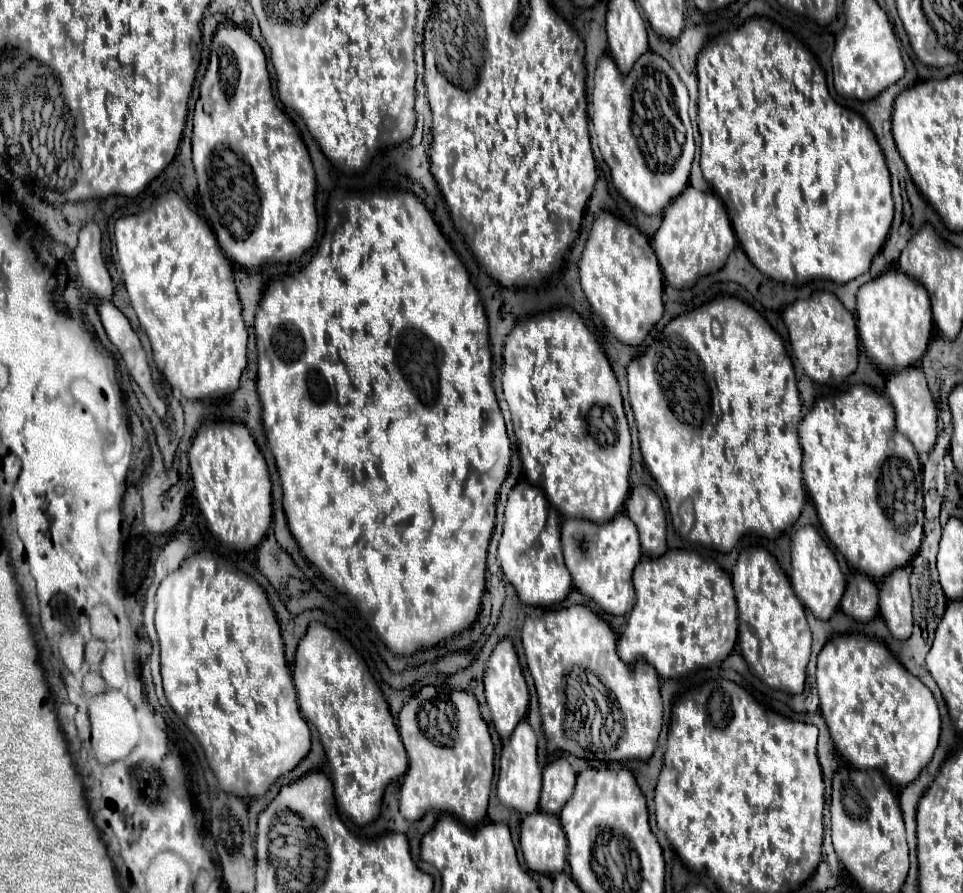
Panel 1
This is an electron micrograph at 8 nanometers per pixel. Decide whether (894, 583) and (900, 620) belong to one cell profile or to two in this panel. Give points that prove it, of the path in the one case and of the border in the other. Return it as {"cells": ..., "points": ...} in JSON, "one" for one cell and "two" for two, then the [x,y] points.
{"cells":"one","points":[[903,619]]}

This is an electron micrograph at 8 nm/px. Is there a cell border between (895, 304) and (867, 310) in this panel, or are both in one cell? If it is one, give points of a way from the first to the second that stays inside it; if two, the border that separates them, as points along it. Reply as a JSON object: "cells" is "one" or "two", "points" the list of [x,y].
{"cells":"one","points":[[882,307]]}

